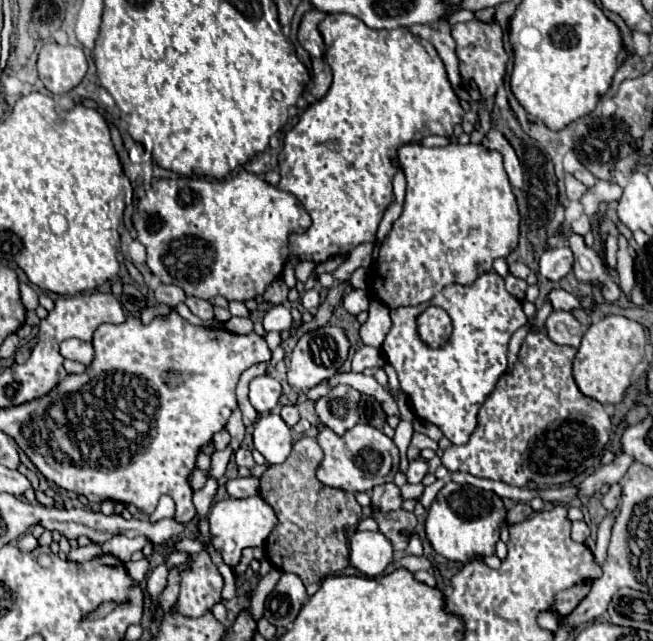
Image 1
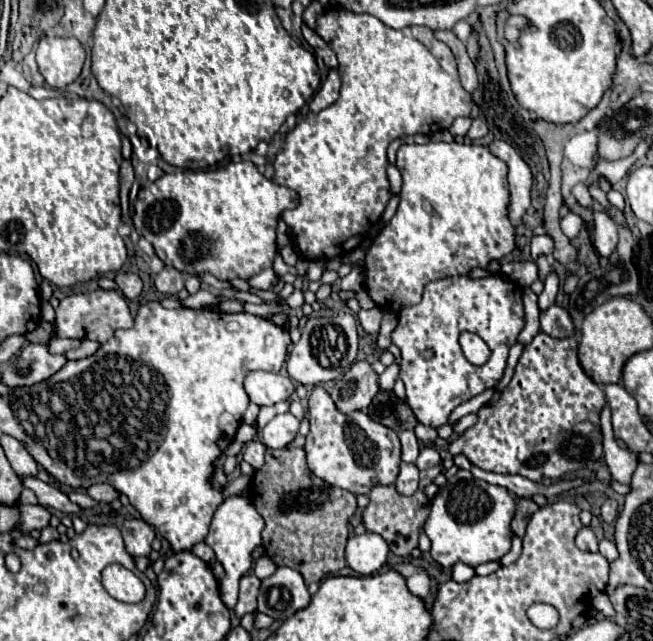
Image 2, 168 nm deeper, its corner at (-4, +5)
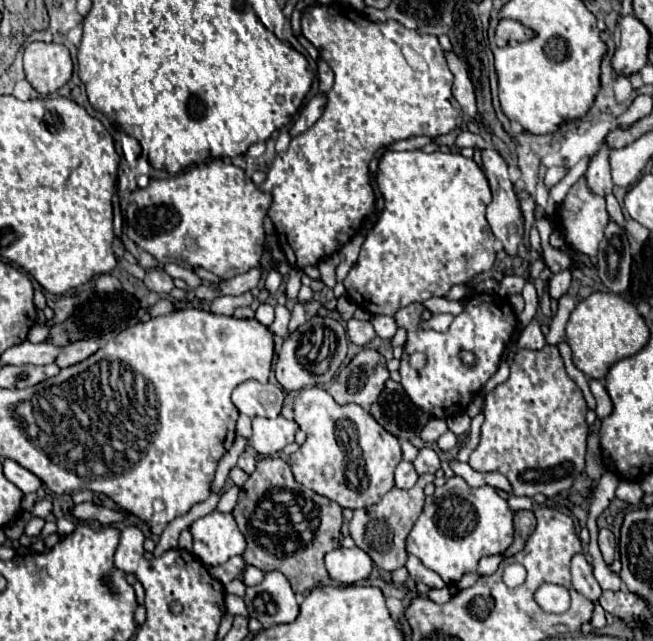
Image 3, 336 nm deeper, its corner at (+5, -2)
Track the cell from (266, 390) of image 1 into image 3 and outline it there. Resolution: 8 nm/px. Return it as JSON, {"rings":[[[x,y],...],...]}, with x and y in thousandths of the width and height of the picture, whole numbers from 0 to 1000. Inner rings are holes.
{"rings":[[[378,593],[357,608],[357,630],[381,652],[424,652],[433,633],[433,608],[412,596],[400,599],[394,593]]]}

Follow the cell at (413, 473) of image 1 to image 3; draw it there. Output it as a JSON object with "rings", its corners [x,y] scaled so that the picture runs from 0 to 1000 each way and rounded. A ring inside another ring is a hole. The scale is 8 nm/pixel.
{"rings":[[[648,699],[632,718],[632,727],[639,739],[666,739],[672,733],[672,711],[660,699]]]}

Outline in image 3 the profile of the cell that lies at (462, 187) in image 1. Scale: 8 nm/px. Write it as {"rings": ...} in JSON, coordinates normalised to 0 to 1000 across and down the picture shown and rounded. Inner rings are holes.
{"rings":[[[645,234],[590,237],[580,250],[577,290],[590,309],[587,334],[559,371],[550,406],[525,437],[531,462],[547,477],[568,490],[605,493],[611,480],[626,477],[629,471],[651,471],[660,462],[685,462],[694,446],[718,440],[734,424],[752,421],[758,409],[758,368],[743,340],[752,296],[740,265],[724,253],[724,246],[672,234],[660,240]]]}

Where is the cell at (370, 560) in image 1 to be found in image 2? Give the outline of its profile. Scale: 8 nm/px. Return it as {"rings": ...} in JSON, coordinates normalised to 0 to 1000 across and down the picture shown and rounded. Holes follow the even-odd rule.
{"rings":[[[576,832],[542,835],[530,847],[530,878],[551,897],[576,894],[594,869],[594,847]]]}

